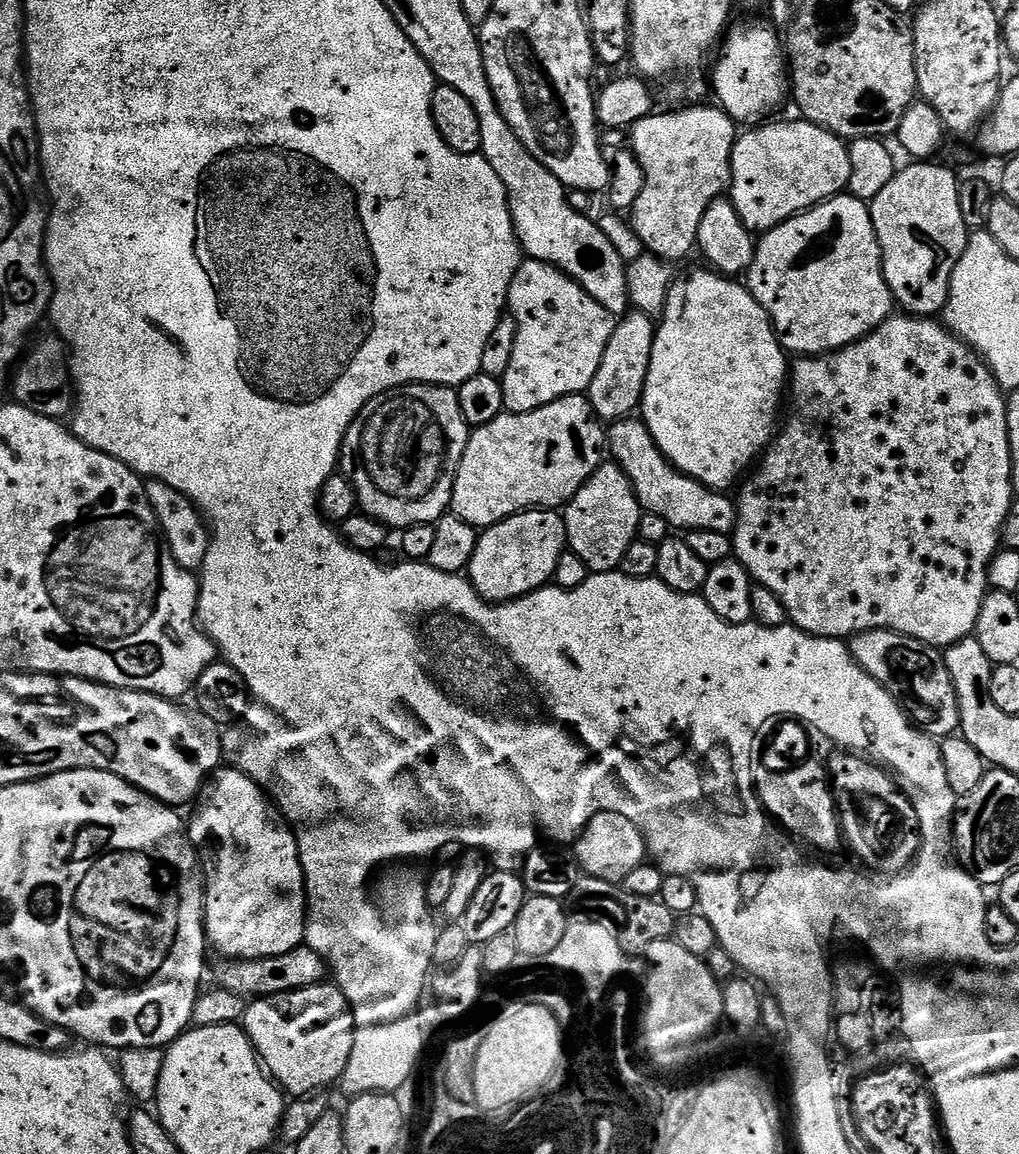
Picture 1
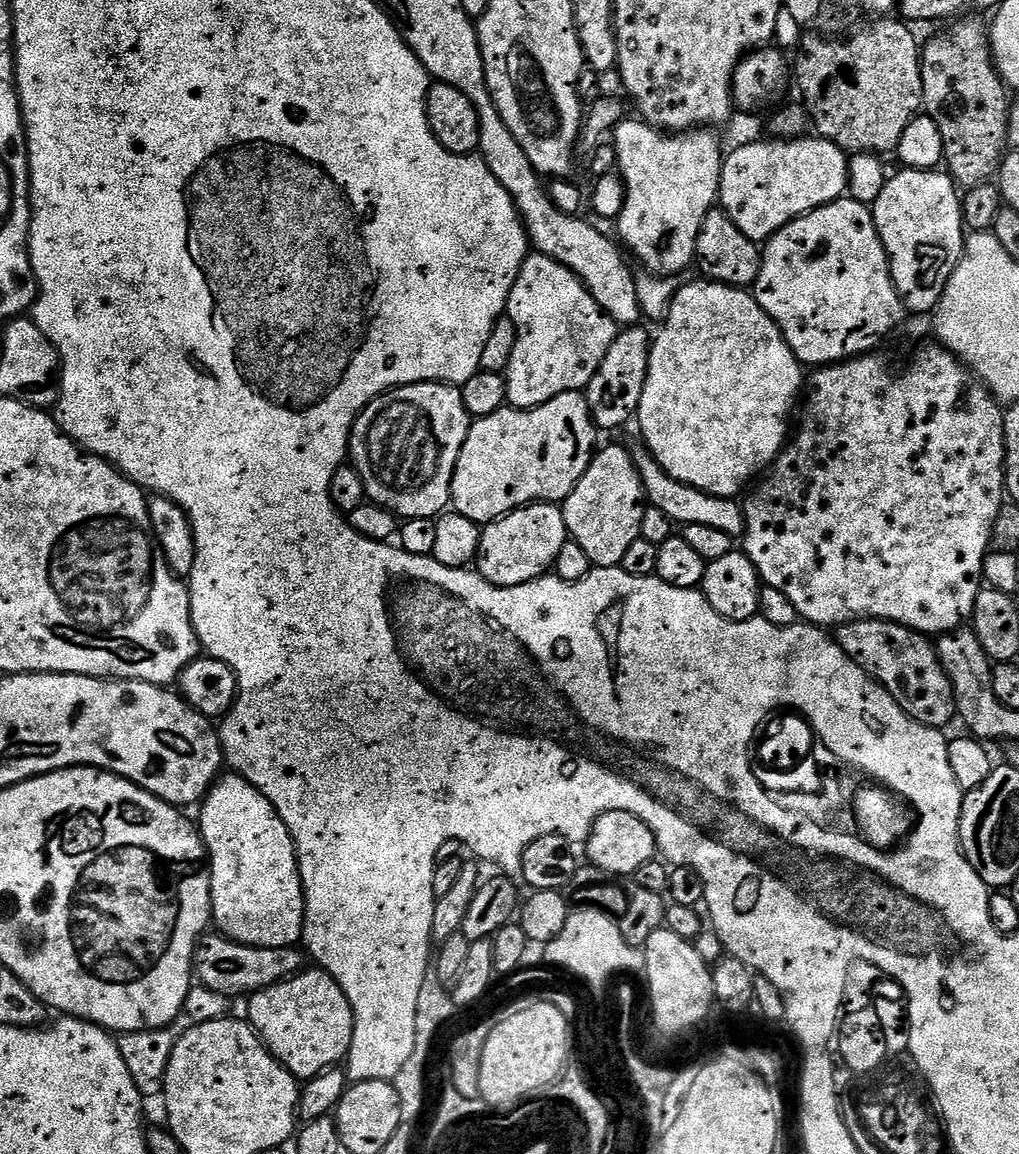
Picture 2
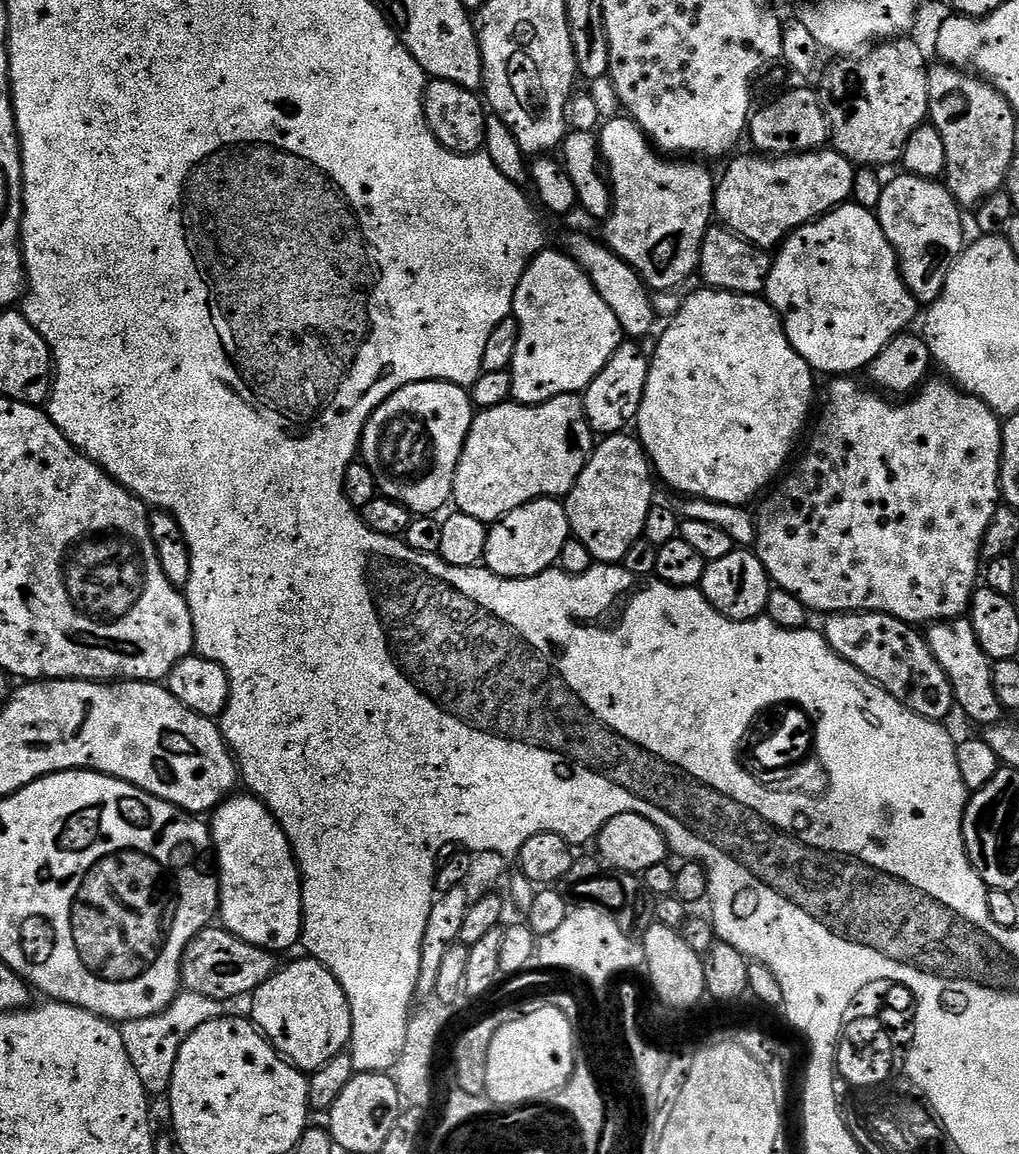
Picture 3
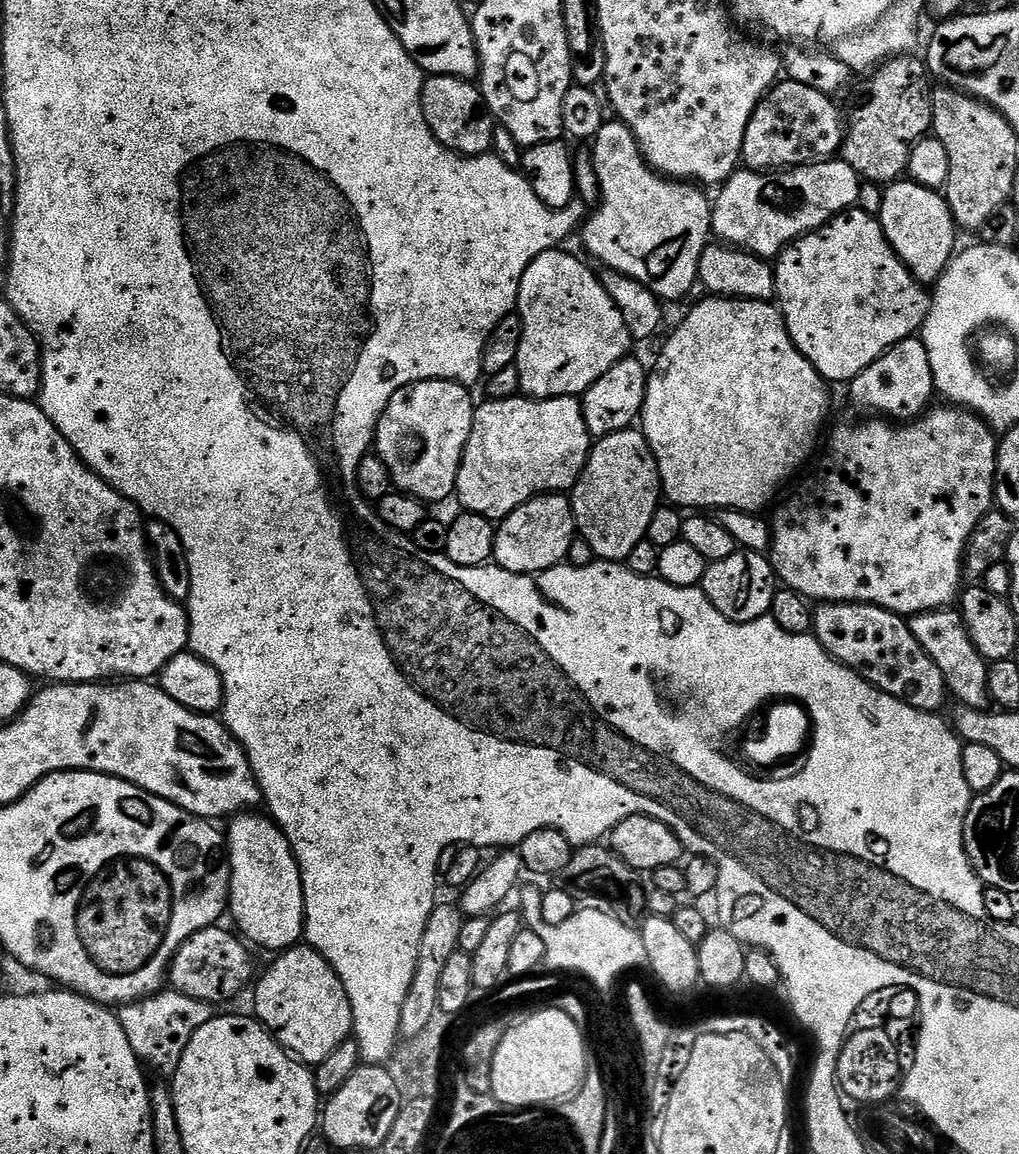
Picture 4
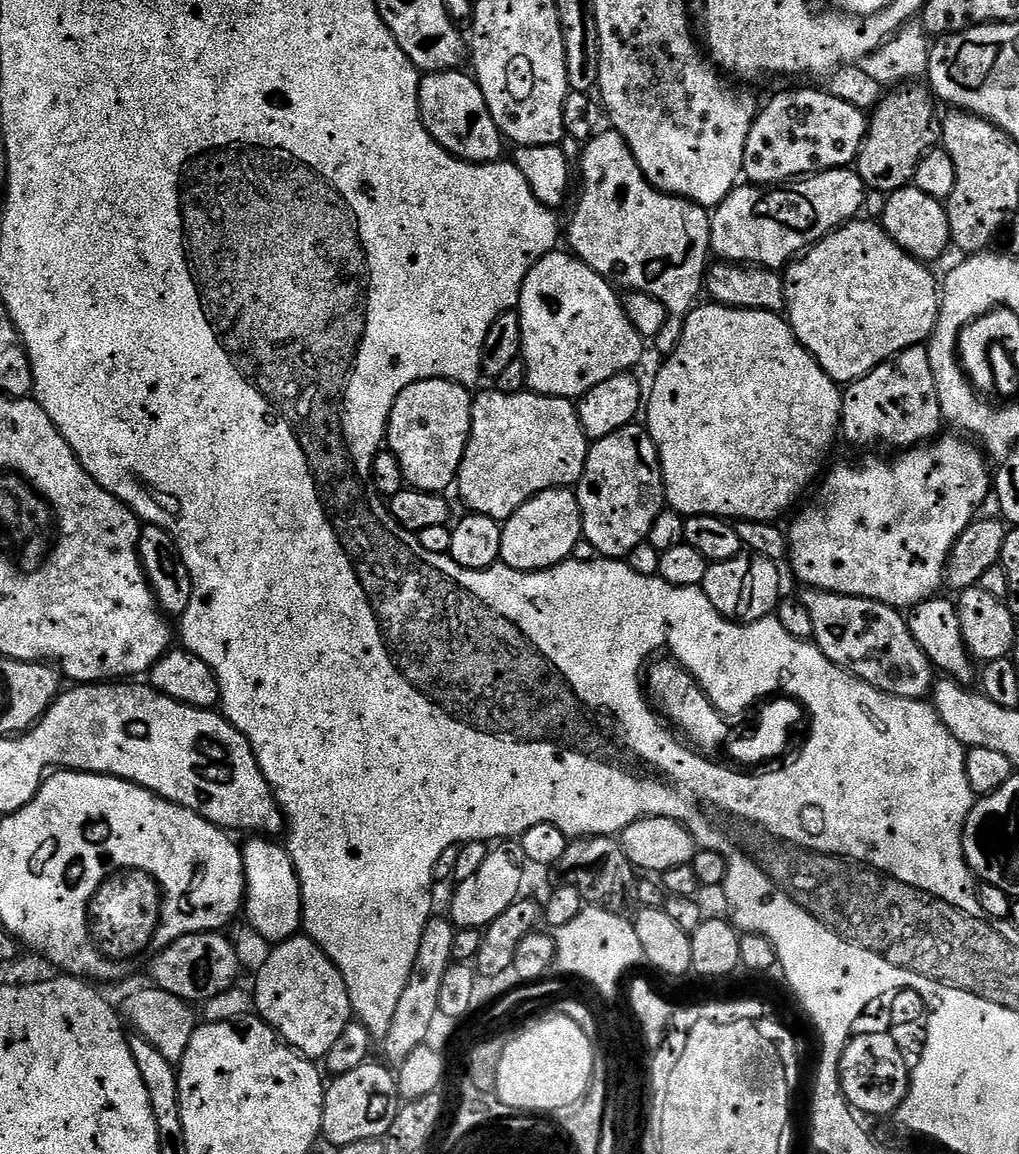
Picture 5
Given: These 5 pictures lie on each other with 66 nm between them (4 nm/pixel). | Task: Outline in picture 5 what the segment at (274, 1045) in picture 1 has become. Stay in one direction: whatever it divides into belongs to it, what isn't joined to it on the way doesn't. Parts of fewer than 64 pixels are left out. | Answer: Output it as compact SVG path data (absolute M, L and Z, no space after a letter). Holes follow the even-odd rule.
M306 934L279 941L273 948L256 976L255 1011L289 1048L313 1062L323 1061L342 1030L354 1020L344 976Z

